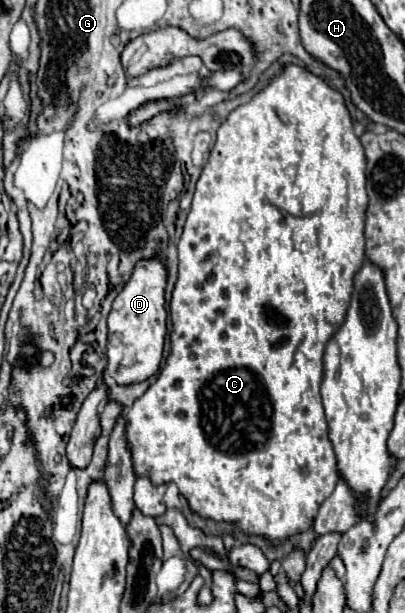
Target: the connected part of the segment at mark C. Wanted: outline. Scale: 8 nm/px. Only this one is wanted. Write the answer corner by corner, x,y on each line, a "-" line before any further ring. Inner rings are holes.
286,64
250,102
232,110
218,128
216,144
208,164
196,184
192,210
186,218
184,232
178,240
178,280
170,298
170,356
156,382
140,396
132,408
124,412
124,438
132,456
132,468
138,478
150,478
152,484
174,482
190,502
190,508
204,518
234,522
244,534
262,534
270,540
282,540
310,528
320,504
334,492
338,482
336,456
328,438
328,424
320,394
322,382
322,344
326,336
342,324
346,300
354,290
354,272
364,262
364,220
368,208
366,194
366,158
354,122
346,108
344,96
330,88
322,78
314,76
298,64

